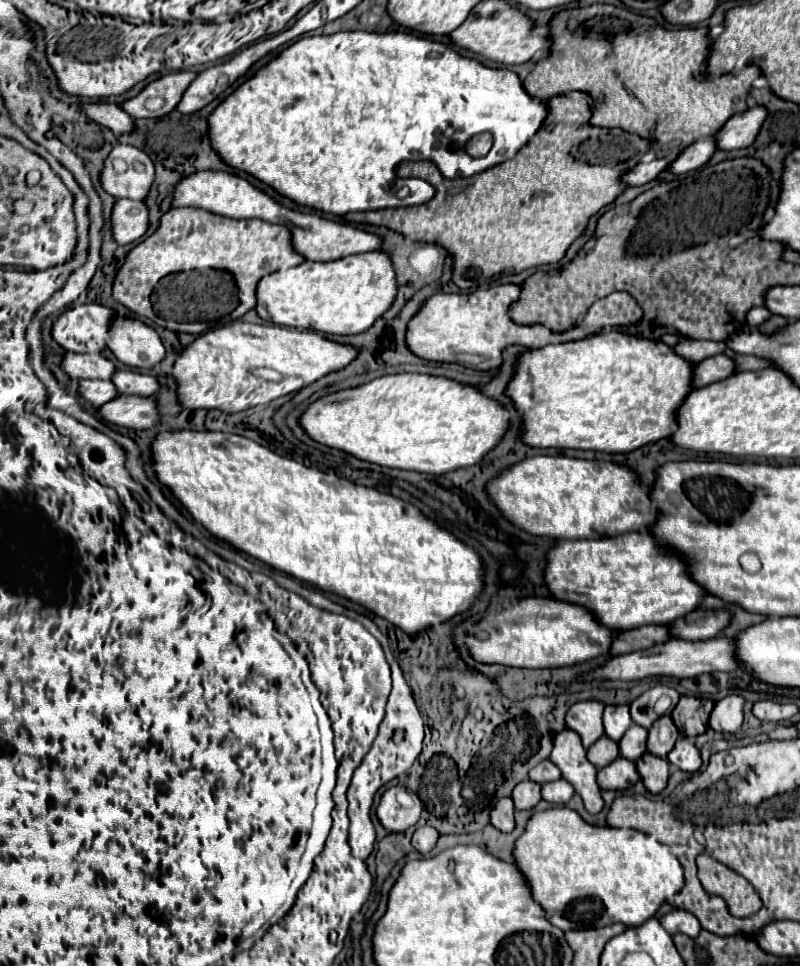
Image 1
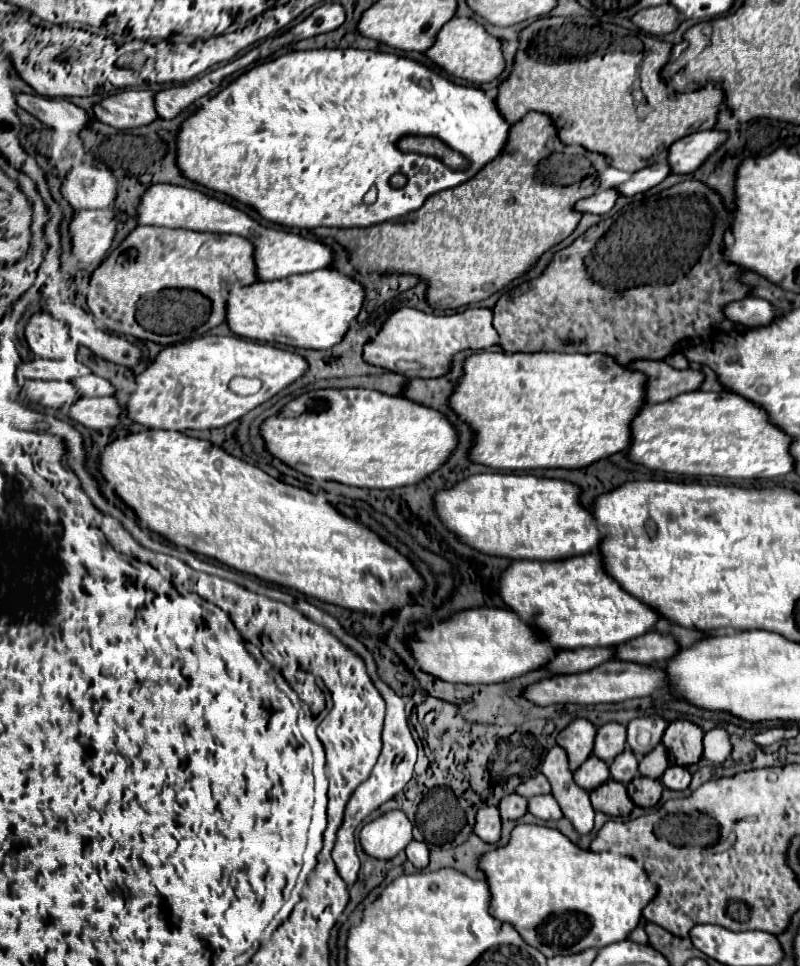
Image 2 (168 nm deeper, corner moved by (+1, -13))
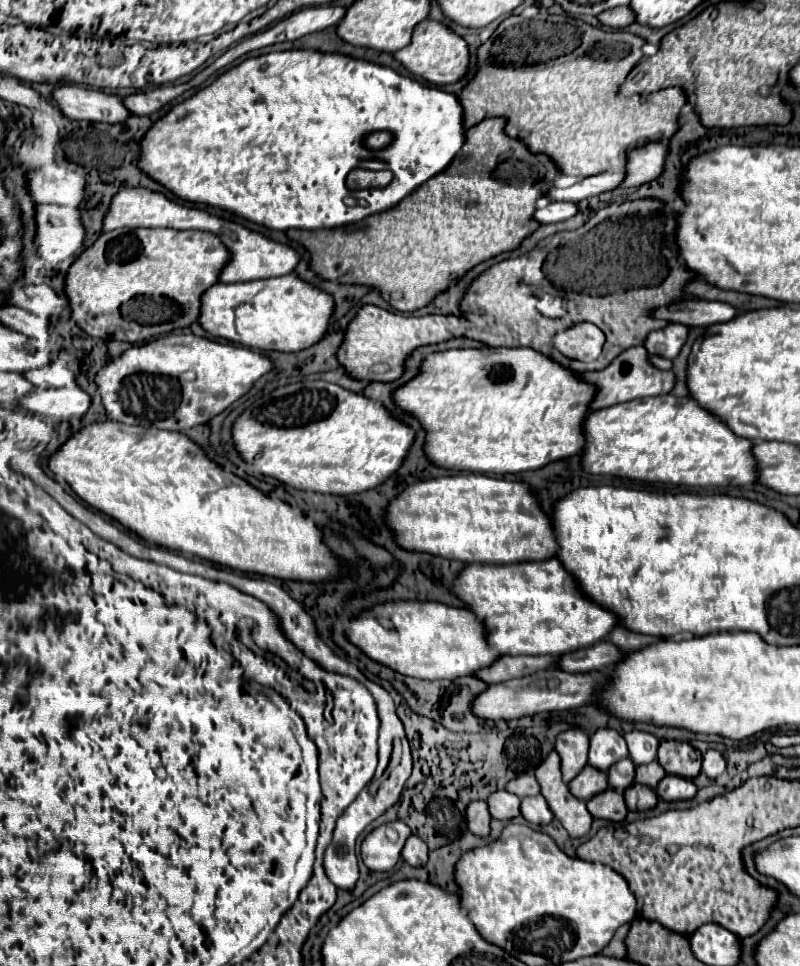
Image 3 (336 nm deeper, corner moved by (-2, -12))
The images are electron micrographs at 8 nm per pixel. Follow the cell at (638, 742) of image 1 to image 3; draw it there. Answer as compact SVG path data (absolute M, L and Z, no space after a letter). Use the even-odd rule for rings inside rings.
M625 757L607 771L607 777L609 777L609 785L613 789L625 791L635 779L635 763L631 763L631 759Z

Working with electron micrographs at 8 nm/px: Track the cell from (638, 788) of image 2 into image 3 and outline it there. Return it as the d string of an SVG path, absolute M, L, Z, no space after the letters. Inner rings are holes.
M633 783L631 787L627 787L627 791L623 795L625 795L627 807L631 811L647 811L647 809L655 807L657 799L659 799L651 787L639 785L639 783Z

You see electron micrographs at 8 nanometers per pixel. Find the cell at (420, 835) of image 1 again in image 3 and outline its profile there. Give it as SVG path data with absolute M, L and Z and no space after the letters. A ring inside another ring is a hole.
M411 835L403 847L403 859L413 865L413 867L423 867L423 863L427 863L427 855L429 855L429 849L427 849L427 843L415 835Z

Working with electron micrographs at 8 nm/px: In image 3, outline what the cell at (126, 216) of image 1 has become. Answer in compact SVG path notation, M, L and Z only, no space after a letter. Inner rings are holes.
M39 205L37 247L45 263L71 265L85 249L85 227L79 207Z

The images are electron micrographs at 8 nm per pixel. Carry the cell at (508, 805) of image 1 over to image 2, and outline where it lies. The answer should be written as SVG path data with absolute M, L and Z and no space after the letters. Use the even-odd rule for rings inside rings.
M484 806L476 814L474 834L480 836L484 842L496 842L500 838L500 826L502 826L502 820L500 820L498 808Z

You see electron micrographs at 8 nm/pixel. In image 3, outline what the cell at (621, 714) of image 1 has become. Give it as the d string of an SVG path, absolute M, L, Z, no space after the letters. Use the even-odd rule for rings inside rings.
M597 729L591 735L591 747L589 747L589 765L597 767L601 771L607 771L613 763L627 757L627 743L621 733L615 729Z

